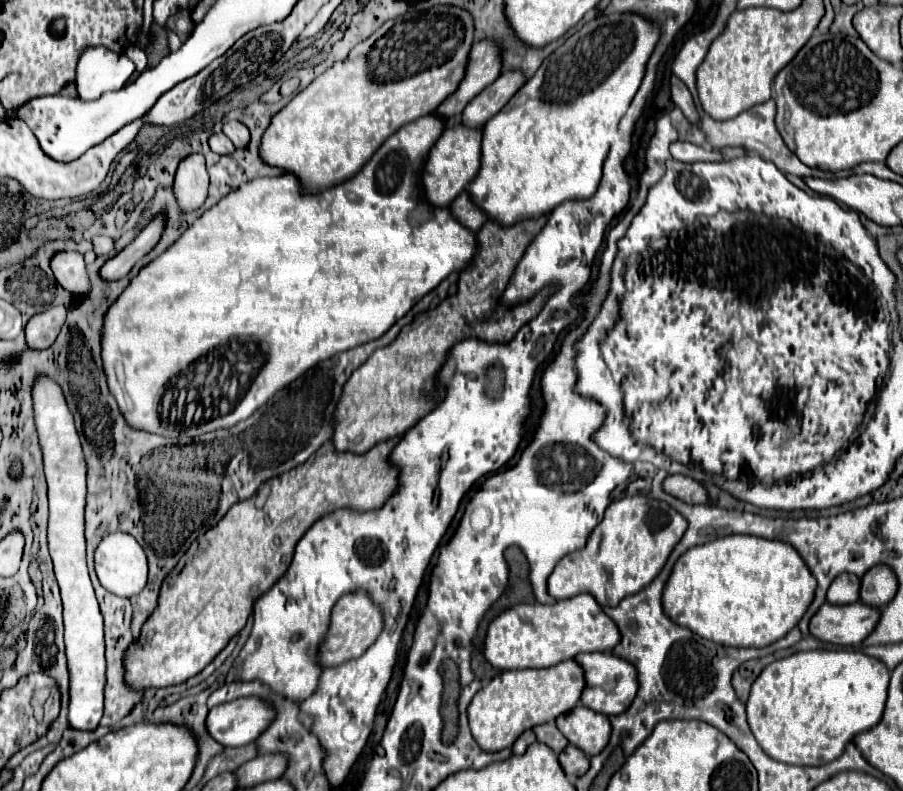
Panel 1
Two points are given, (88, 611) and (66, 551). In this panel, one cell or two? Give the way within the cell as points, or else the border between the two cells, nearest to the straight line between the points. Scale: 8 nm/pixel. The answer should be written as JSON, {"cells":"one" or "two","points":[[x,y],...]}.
{"cells":"one","points":[[79,581]]}

